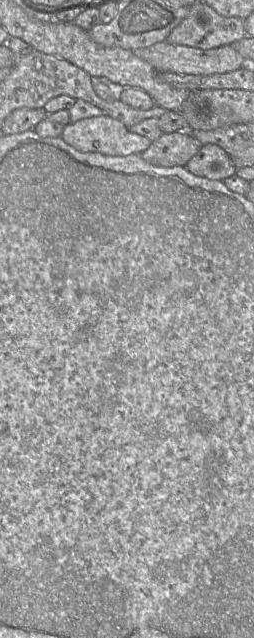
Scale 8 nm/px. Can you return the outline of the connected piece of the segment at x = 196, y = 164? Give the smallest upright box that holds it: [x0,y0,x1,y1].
[185,144,237,181]

